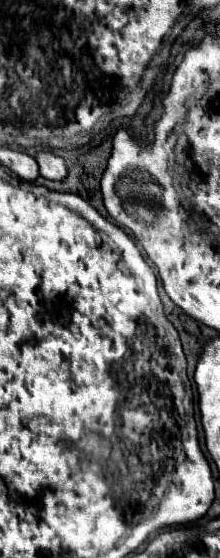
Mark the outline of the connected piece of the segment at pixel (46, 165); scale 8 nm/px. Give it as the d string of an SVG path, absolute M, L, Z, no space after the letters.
M39 152L35 158L39 162L39 172L43 178L59 180L59 182L67 178L67 164L55 152Z

